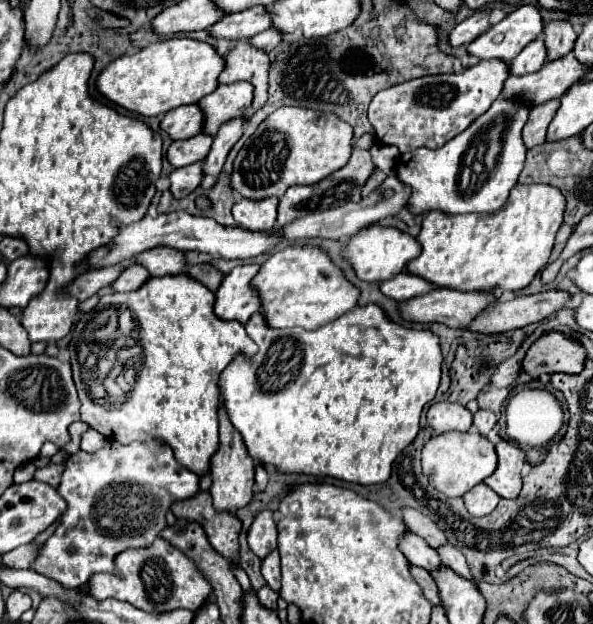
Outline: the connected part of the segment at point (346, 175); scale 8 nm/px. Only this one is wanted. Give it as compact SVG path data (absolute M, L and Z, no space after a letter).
M354 149L350 161L342 169L338 169L334 175L330 175L330 177L314 183L314 185L294 185L294 187L290 187L280 197L276 225L290 223L290 219L300 219L300 217L306 217L310 213L318 213L318 211L326 211L326 209L336 209L336 207L342 207L348 201L358 203L362 199L360 191L366 185L366 181L370 179L370 175L374 173L374 169L376 167L374 167L374 163L370 159L370 153L368 151L356 151Z

